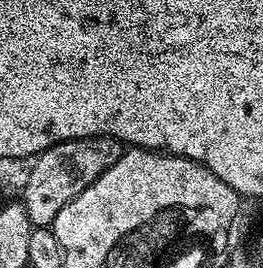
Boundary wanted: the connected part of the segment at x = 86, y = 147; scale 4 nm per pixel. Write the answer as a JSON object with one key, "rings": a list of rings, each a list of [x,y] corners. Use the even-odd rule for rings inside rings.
{"rings":[[[89,136],[79,140],[65,140],[53,144],[48,150],[33,157],[30,173],[26,176],[26,185],[22,188],[20,203],[26,208],[31,225],[36,228],[45,228],[53,225],[56,214],[72,202],[100,174],[110,169],[122,157],[124,145],[115,136]]]}

